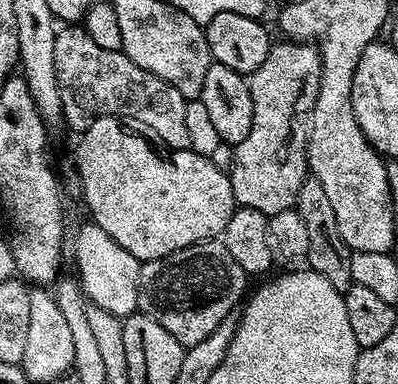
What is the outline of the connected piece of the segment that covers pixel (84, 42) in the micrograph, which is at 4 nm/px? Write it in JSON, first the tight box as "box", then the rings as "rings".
{"box":[56,26,190,150],"rings":[[[62,26],[57,29],[56,82],[60,90],[62,118],[67,129],[70,127],[81,130],[97,116],[117,116],[126,122],[135,120],[139,124],[135,124],[139,129],[145,130],[151,137],[159,136],[166,143],[163,145],[167,149],[186,150],[190,147],[188,129],[184,122],[184,110],[188,101],[180,94],[180,90],[156,78],[156,74],[148,74],[148,70],[140,70],[140,66],[136,66],[136,62],[132,62],[132,58],[128,58],[124,53],[104,50],[104,46],[96,46],[96,42],[92,42],[85,27]]]}

